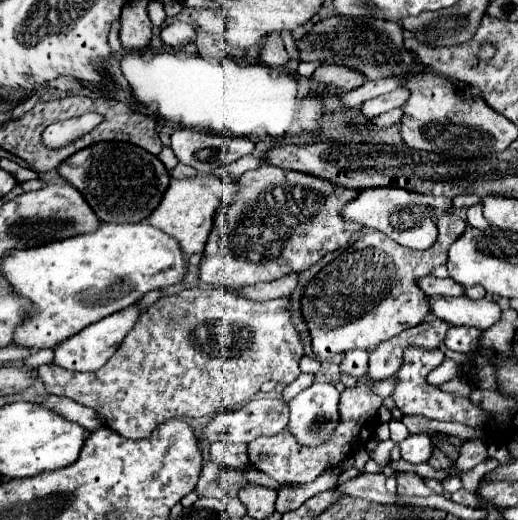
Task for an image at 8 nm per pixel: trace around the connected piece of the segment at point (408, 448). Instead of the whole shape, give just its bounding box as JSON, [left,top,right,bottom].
[400,434,434,464]

